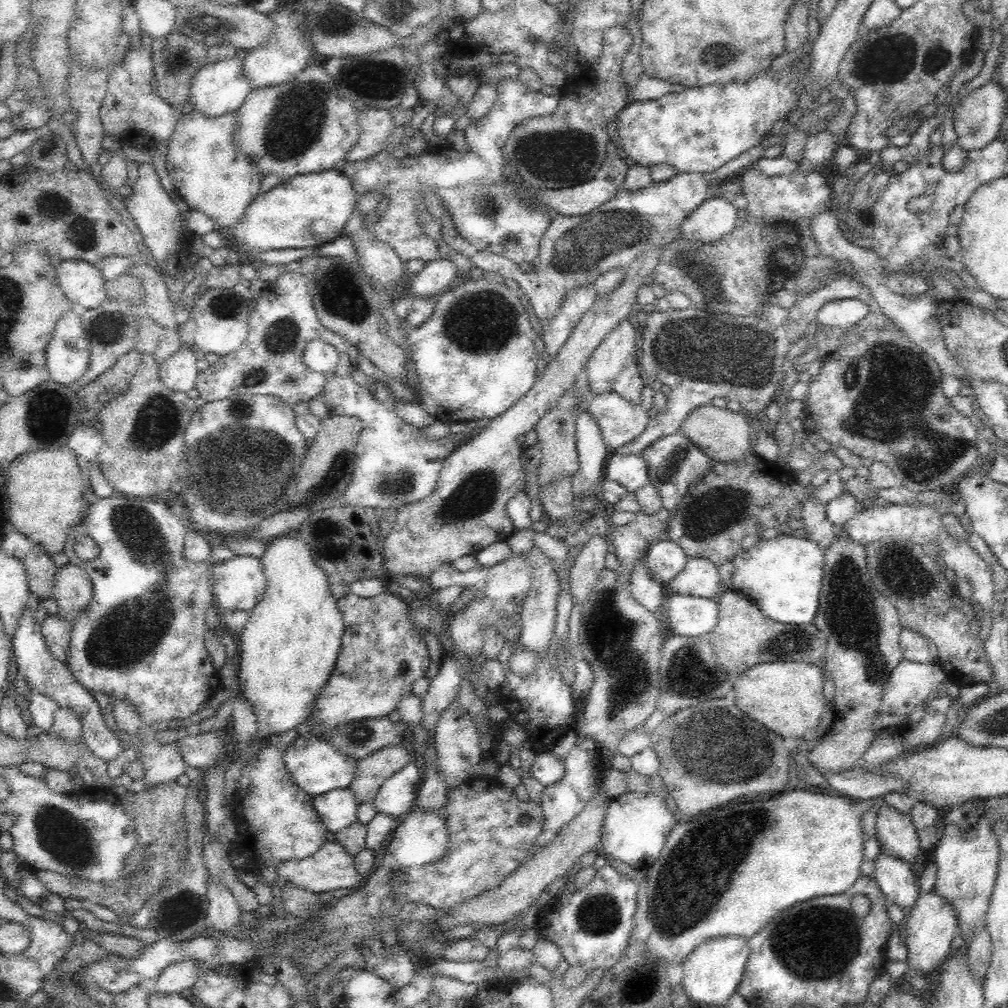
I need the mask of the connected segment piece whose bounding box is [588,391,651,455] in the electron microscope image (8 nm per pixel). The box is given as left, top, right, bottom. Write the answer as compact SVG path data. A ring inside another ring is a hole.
M613 391L595 394L588 410L598 423L609 455L640 436L651 418L641 403L632 404Z

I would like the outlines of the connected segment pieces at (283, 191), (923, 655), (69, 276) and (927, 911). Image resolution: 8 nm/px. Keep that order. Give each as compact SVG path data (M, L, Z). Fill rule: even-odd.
M336 170L311 172L288 177L270 191L258 195L229 232L238 240L239 249L282 250L282 248L320 248L342 236L346 222L357 206L358 194L352 181Z
M903 628L900 636L900 648L904 660L920 664L936 663L939 653L937 647L926 637L912 629Z
M63 260L56 267L59 287L75 306L94 309L107 300L105 280L97 265L84 260Z
M930 890L921 892L916 899L914 906L908 918L908 937L906 938L907 956L907 974L932 974L949 958L953 949L952 940L960 933L960 925L956 911L939 894Z

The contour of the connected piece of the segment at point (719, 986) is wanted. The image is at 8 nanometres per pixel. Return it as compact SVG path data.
M743 937L714 938L696 946L682 961L683 979L681 983L688 998L696 1002L714 1004L714 1006L726 1004L730 996L737 992L750 952L748 939Z

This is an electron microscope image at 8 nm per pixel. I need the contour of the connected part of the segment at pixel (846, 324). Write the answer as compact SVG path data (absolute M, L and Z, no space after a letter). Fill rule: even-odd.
M838 299L826 303L820 308L816 323L832 330L842 328L844 331L848 331L867 314L869 314L868 304L862 299Z

